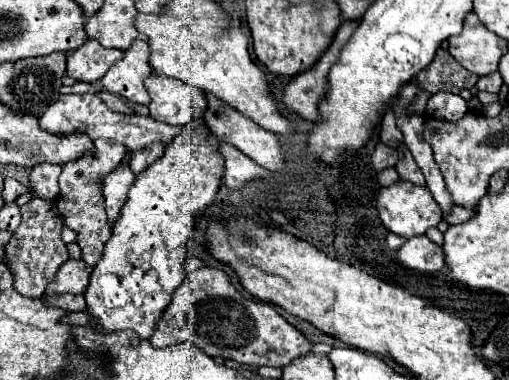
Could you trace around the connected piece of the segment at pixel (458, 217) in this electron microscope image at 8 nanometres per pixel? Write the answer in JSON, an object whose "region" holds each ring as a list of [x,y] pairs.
{"region":[[[454,206],[454,212],[450,212],[448,216],[444,216],[444,222],[448,224],[456,224],[456,222],[464,222],[464,220],[470,220],[474,216],[474,212],[462,208],[462,206]]]}

